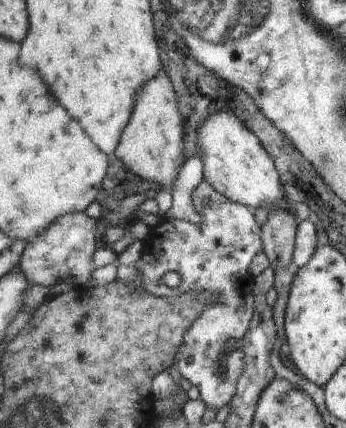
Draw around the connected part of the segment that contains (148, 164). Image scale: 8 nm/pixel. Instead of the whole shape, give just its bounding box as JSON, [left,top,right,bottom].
[116,69,184,190]

